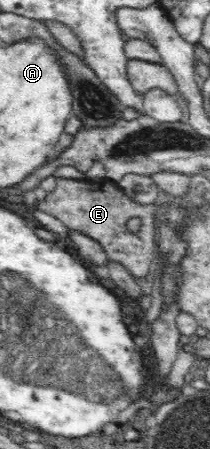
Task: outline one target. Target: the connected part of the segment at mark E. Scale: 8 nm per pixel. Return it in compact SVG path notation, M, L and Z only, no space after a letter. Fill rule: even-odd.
M56 178L56 187L48 192L44 200L36 207L59 218L69 229L85 233L107 253L109 260L117 262L118 266L125 266L127 271L135 278L147 277L151 272L151 264L155 258L155 245L157 226L153 218L152 205L137 204L113 179L103 178L100 181L83 179ZM130 216L141 218L142 227L139 231L129 231L124 224Z

